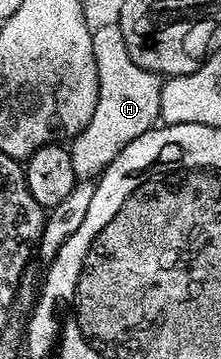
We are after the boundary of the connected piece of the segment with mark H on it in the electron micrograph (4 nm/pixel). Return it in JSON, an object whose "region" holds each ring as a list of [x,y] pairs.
{"region":[[[108,24],[91,36],[92,62],[97,65],[98,98],[89,124],[70,143],[70,159],[76,179],[93,180],[107,169],[125,144],[152,129],[160,119],[164,79],[143,70],[129,56],[119,24]]]}

